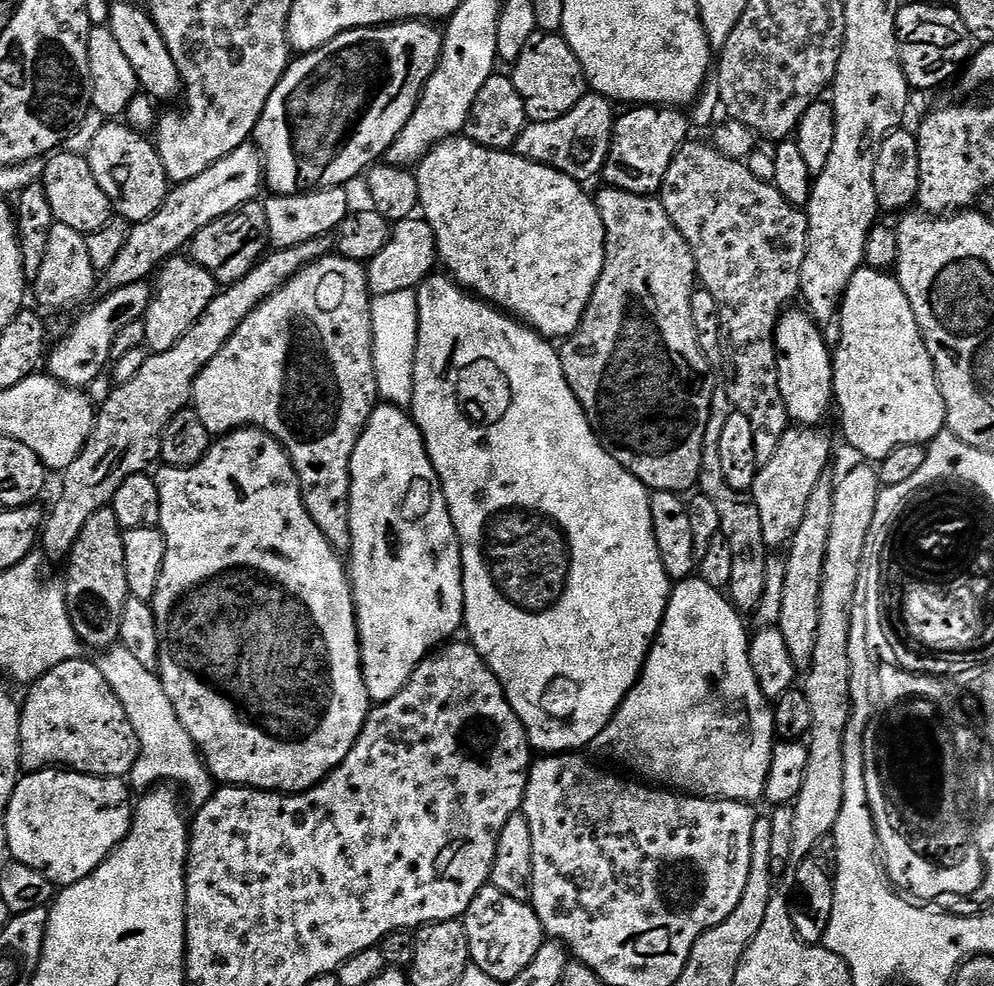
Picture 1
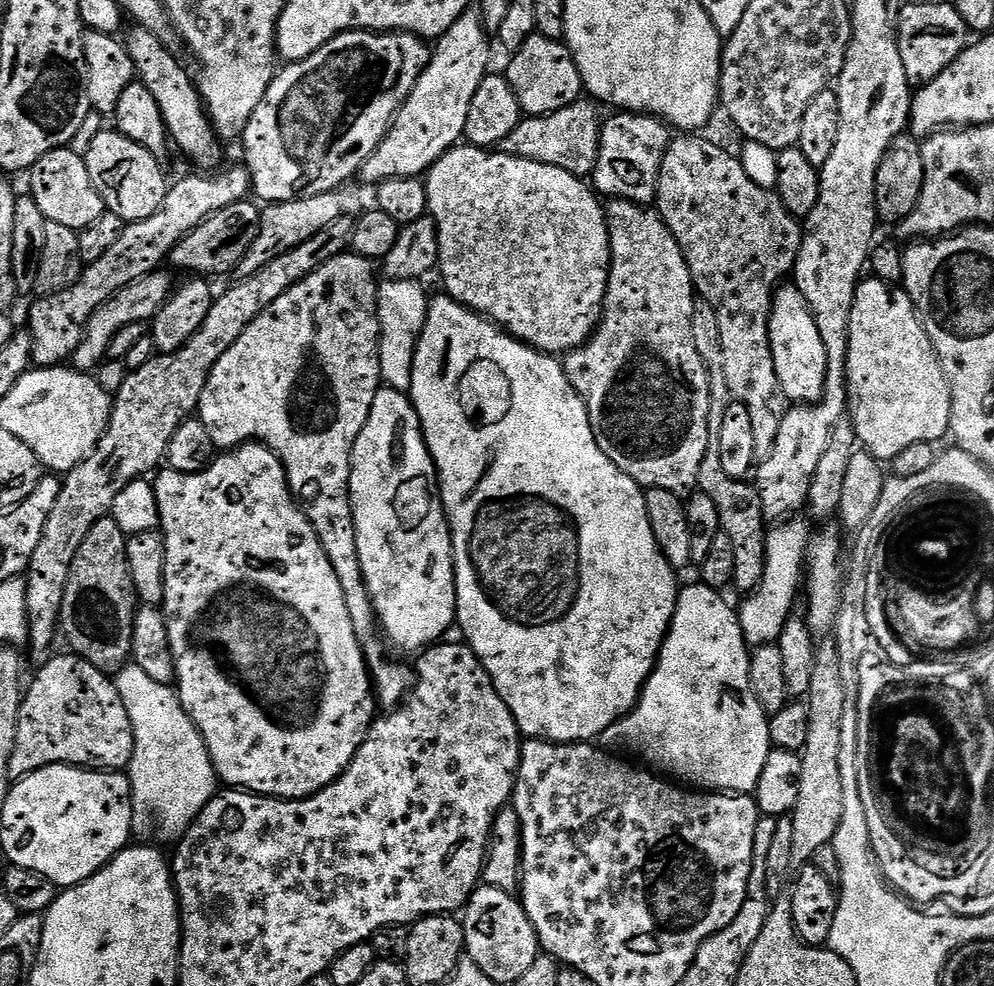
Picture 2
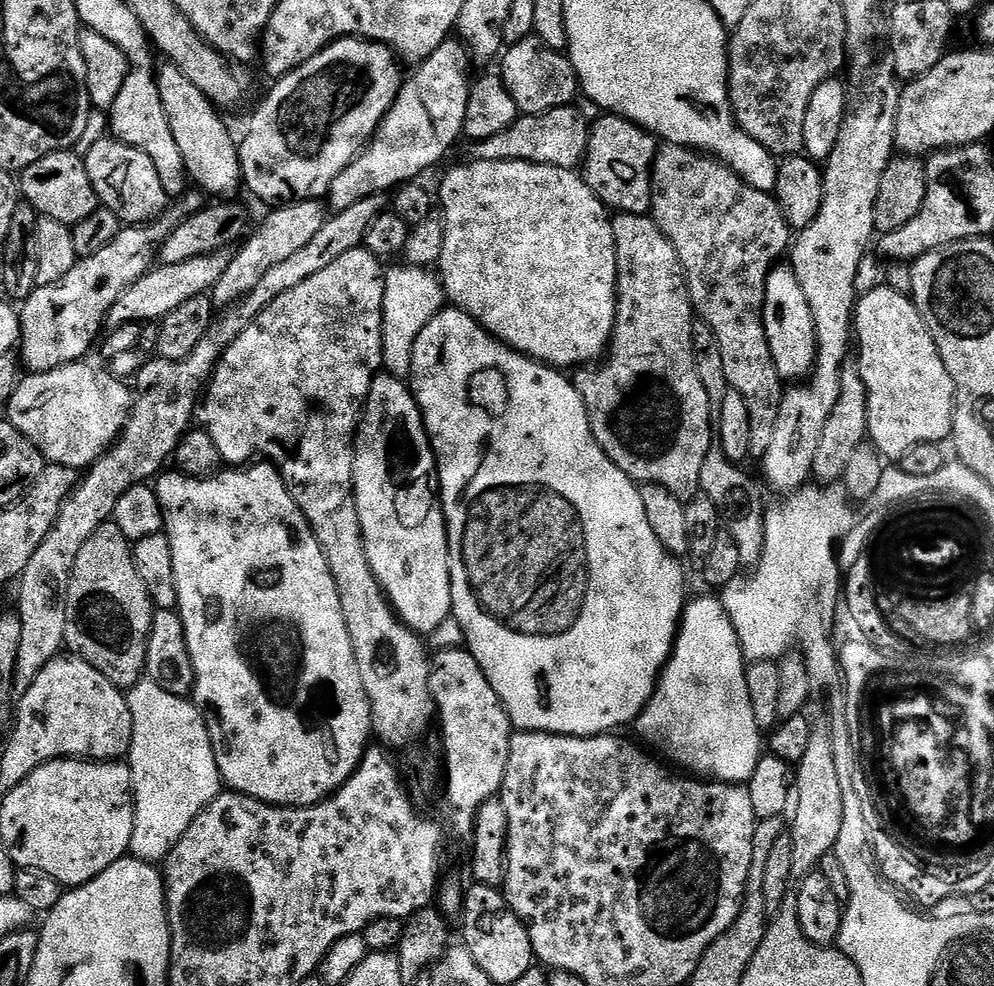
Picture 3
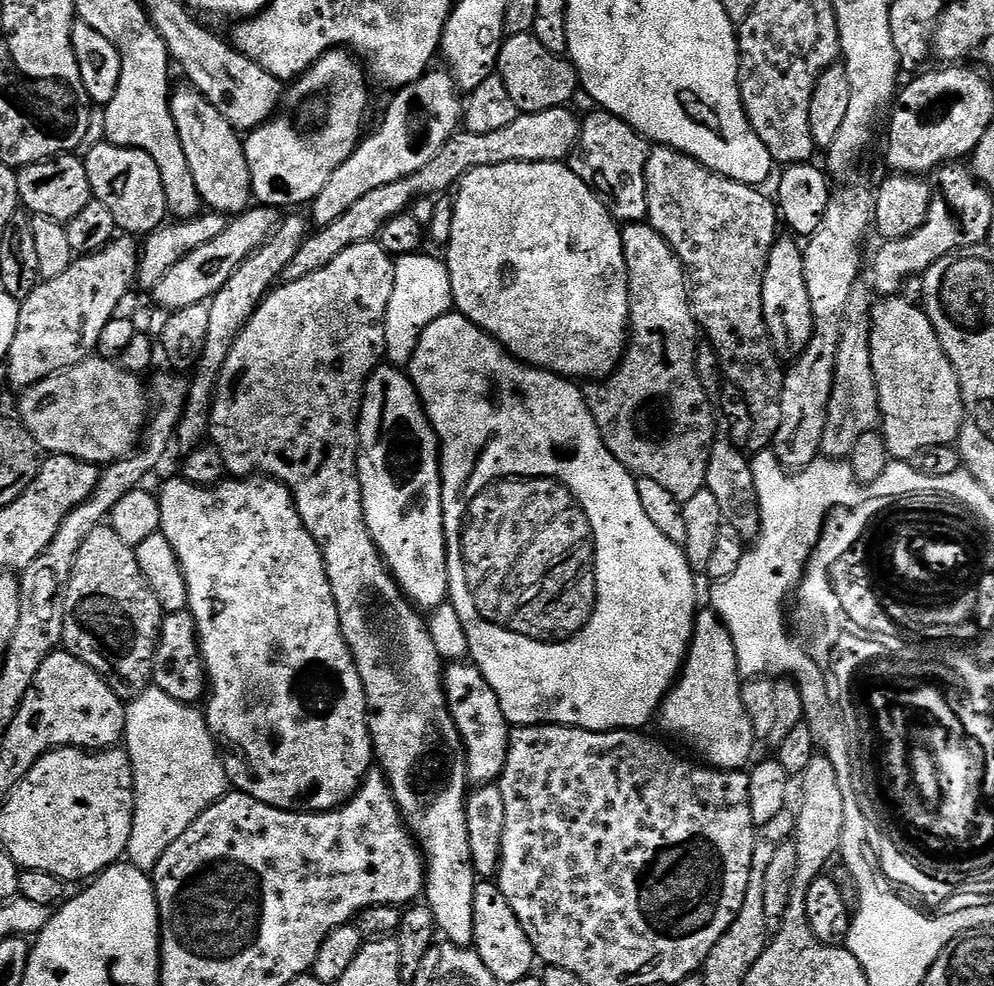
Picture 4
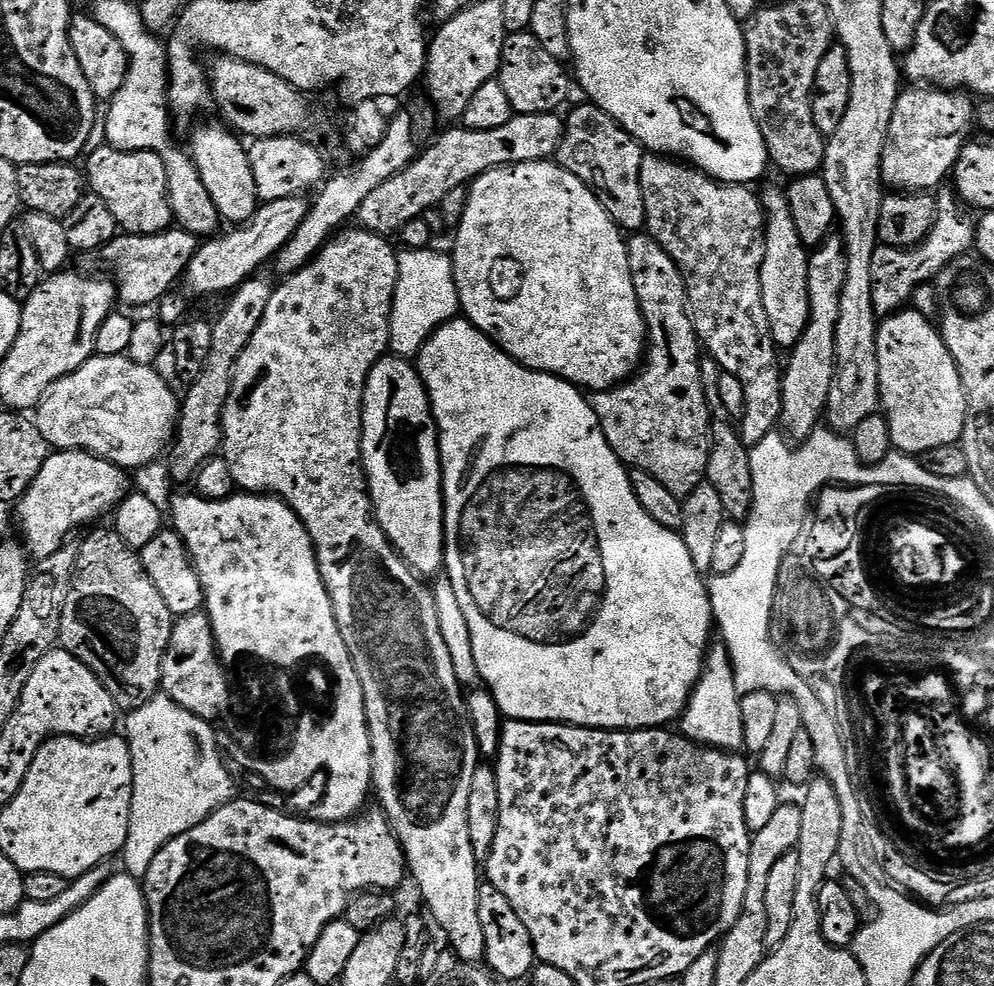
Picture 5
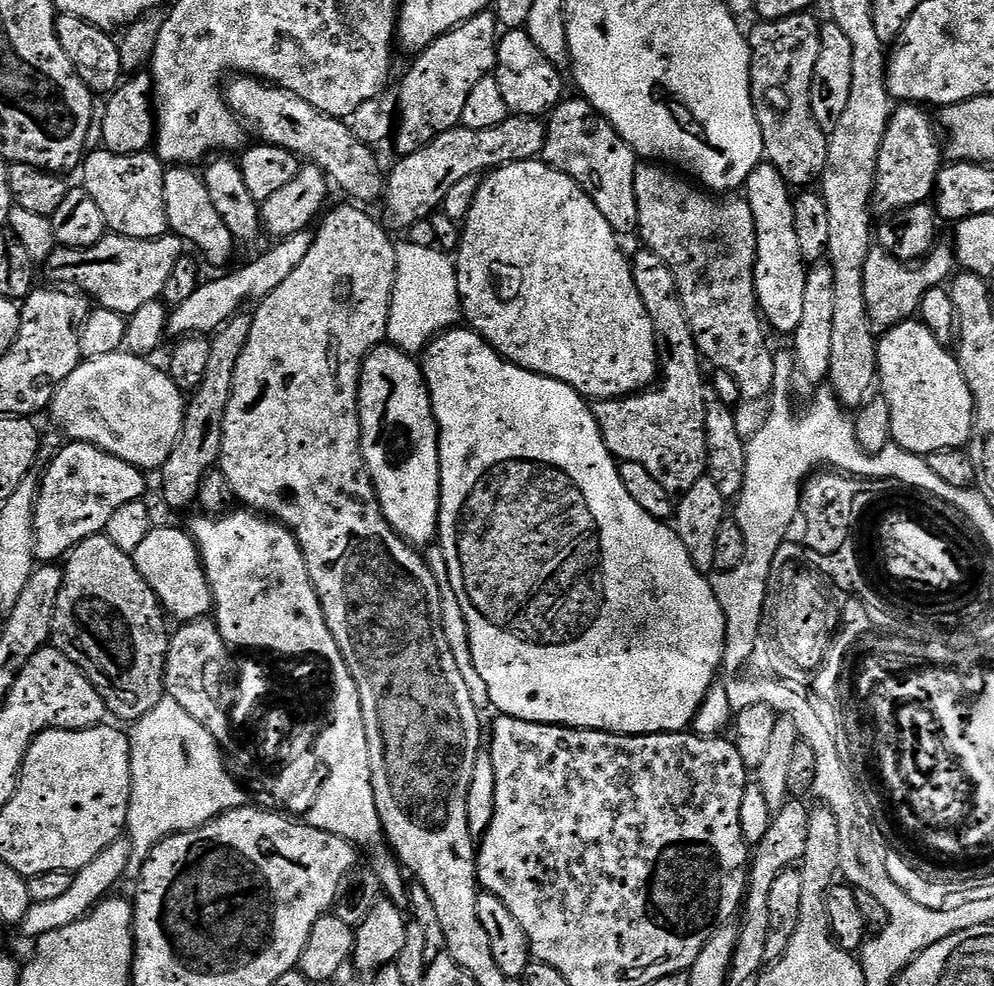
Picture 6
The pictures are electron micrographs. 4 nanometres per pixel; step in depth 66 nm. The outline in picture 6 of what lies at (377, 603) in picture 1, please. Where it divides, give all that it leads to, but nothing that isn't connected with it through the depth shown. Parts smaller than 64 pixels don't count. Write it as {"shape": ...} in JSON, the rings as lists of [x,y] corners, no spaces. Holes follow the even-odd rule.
{"shape":[[[387,342],[378,345],[364,360],[360,368],[360,449],[364,455],[364,467],[368,469],[372,476],[372,485],[376,487],[376,497],[382,506],[382,514],[386,522],[413,546],[428,546],[437,539],[438,529],[440,526],[440,429],[436,426],[436,415],[432,413],[432,399],[428,393],[428,385],[424,383],[424,373],[421,365],[416,364],[411,355],[395,348],[394,345]]]}

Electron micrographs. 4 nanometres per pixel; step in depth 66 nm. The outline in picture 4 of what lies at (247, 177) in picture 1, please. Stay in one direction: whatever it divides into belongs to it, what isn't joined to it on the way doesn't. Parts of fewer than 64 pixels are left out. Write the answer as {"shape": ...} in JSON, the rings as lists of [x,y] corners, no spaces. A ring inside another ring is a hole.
{"shape":[[[121,235],[100,252],[73,259],[69,268],[57,277],[41,279],[38,287],[25,300],[20,301],[18,334],[14,334],[14,342],[10,346],[6,361],[8,382],[13,389],[32,388],[38,382],[82,363],[96,352],[98,338],[102,338],[106,322],[110,322],[117,315],[116,307],[127,298],[128,287],[137,279],[141,251],[141,245],[131,235]]]}

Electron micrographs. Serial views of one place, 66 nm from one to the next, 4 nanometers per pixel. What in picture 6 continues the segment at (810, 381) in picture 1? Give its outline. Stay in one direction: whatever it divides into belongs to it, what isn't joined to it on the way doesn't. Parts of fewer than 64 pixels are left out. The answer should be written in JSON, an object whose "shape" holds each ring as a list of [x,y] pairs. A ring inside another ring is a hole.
{"shape":[[[761,162],[750,174],[746,185],[746,199],[754,214],[756,227],[754,282],[760,311],[773,333],[794,333],[798,330],[798,322],[802,322],[802,298],[806,291],[808,272],[798,250],[798,234],[794,230],[793,189],[782,178],[782,174],[778,174],[774,165]]]}

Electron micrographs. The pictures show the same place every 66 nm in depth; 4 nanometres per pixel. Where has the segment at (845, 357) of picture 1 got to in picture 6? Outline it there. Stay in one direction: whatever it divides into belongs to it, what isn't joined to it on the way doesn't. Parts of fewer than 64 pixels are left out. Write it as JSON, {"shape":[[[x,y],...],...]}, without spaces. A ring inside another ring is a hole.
{"shape":[[[919,319],[905,320],[889,328],[879,337],[876,346],[878,384],[884,392],[882,399],[890,406],[892,438],[899,447],[915,456],[927,458],[932,452],[964,448],[972,438],[972,424],[976,421],[976,403],[970,394],[970,386],[960,369],[959,359],[952,356],[947,347],[939,344],[934,334]]]}

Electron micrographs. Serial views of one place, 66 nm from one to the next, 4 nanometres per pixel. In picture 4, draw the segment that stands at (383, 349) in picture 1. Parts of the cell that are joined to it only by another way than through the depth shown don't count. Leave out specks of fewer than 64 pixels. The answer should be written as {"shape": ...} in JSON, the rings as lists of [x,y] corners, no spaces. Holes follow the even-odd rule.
{"shape":[[[424,255],[397,256],[394,260],[394,294],[390,294],[390,306],[384,319],[384,354],[387,363],[392,366],[407,366],[412,361],[412,355],[426,326],[430,326],[430,322],[442,318],[454,308],[447,263],[443,259],[435,260],[432,256]]]}

